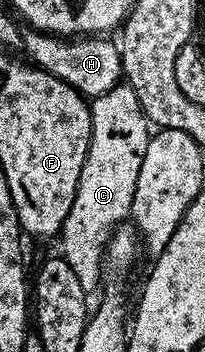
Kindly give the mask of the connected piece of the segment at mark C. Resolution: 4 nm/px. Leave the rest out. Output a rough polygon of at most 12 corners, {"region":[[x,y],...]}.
{"region":[[118,85],[92,100],[91,141],[60,254],[100,288],[130,218],[151,124]]}

